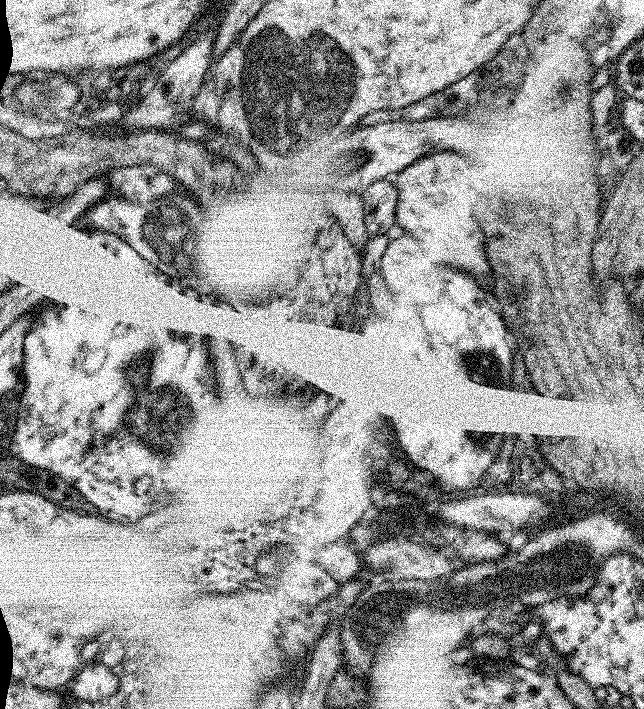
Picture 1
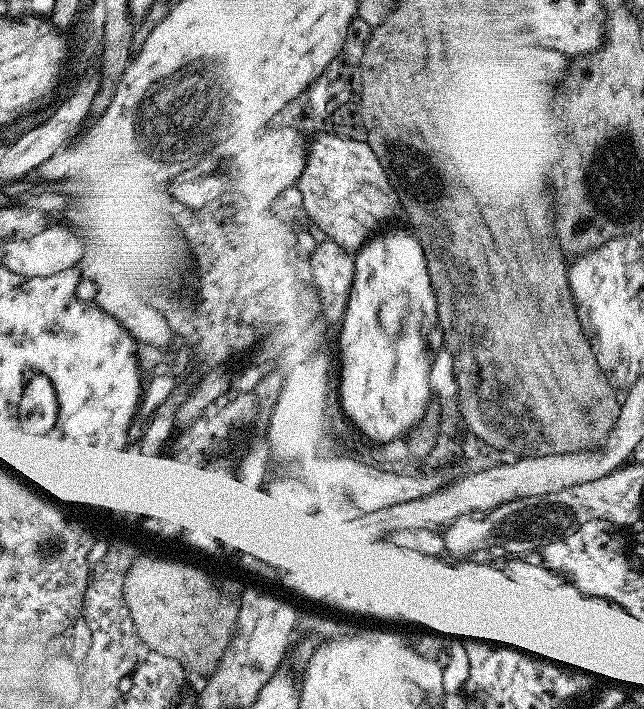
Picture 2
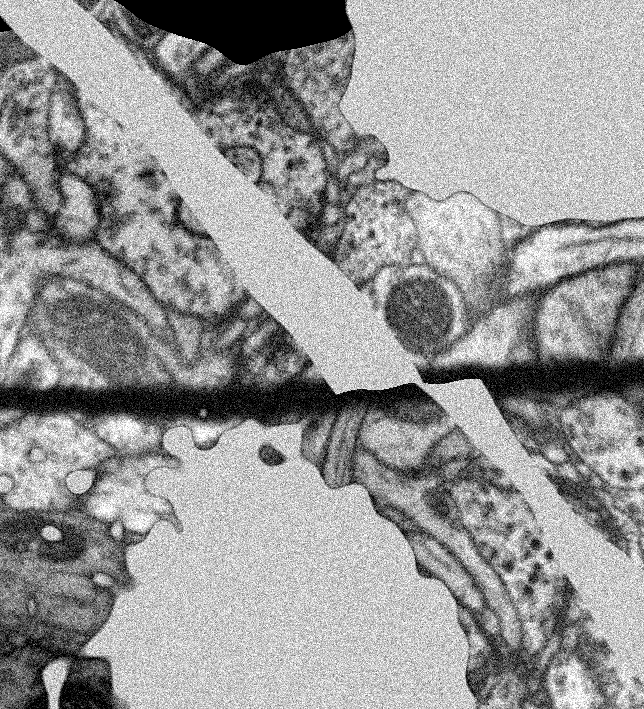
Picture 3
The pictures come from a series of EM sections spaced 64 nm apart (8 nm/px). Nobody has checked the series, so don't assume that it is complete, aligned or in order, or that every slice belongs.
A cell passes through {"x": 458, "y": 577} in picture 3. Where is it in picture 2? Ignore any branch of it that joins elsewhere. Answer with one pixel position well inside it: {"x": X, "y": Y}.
{"x": 537, "y": 581}

